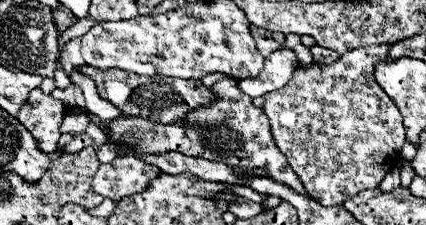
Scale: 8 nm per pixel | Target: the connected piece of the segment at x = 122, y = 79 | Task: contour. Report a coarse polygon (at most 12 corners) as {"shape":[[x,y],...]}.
{"shape":[[78,70],[122,114],[162,124],[214,100],[200,80]]}

